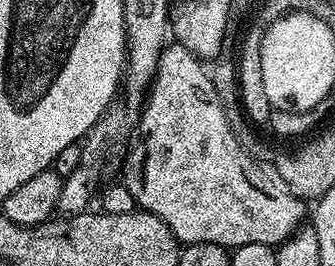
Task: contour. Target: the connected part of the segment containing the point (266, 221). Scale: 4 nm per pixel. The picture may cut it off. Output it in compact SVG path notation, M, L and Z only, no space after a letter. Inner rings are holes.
M171 44L166 47L159 55L159 63L155 65L155 79L145 95L142 103L143 115L139 118L139 139L135 142L135 147L127 154L127 167L123 170L122 185L129 188L129 192L135 198L138 209L147 210L150 214L156 214L163 223L174 232L180 243L190 244L192 242L208 242L234 248L241 244L269 244L278 247L280 242L291 237L296 230L300 229L305 222L305 210L303 214L304 199L298 198L296 194L290 194L286 186L275 171L274 165L264 164L256 160L248 151L235 139L235 133L231 131L229 120L223 111L221 100L217 96L215 86L211 83L210 73L205 69L204 63L189 53L184 46Z

